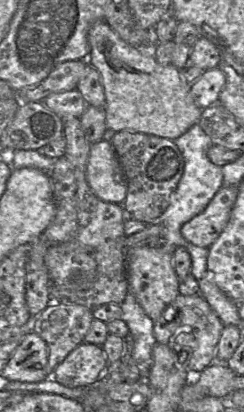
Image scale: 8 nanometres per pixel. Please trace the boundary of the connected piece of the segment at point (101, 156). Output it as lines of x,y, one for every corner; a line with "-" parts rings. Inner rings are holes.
111,141
91,144
86,163
86,180
93,194
102,201
122,204
127,183

